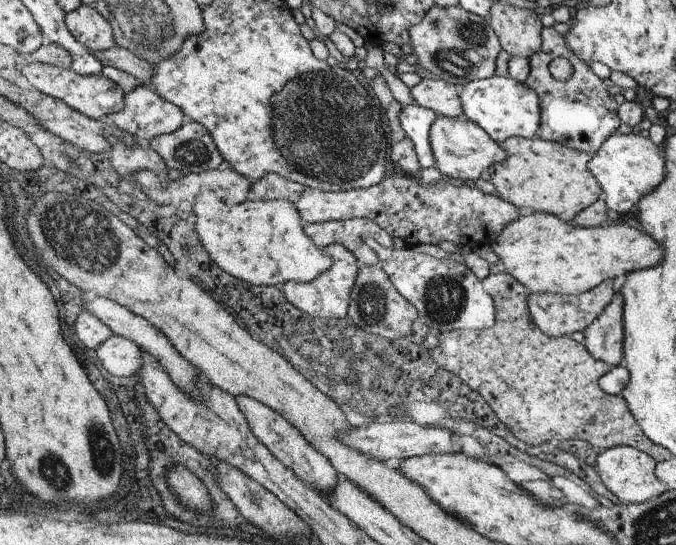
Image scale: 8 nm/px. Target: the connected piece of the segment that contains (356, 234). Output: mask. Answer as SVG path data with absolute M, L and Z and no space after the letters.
M364 218L360 220L339 220L326 221L323 223L310 223L305 225L304 232L316 243L316 246L326 250L336 244L348 248L353 252L360 266L379 265L379 256L366 244L364 228L366 228Z

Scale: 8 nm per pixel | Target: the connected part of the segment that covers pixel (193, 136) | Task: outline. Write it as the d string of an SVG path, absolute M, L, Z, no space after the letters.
M187 120L174 132L155 136L150 142L152 150L156 151L167 164L169 169L180 170L185 173L201 173L218 168L223 161L214 139L210 136L205 125L194 120Z

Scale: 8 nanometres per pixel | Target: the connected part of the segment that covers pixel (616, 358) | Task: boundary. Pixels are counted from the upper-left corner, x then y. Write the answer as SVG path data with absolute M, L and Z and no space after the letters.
M618 291L612 302L583 331L587 351L610 367L623 362L623 306L624 299Z

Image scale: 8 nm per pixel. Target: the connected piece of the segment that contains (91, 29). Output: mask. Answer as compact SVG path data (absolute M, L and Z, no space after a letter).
M82 4L65 16L70 32L90 50L108 50L116 45L113 25L94 6Z

